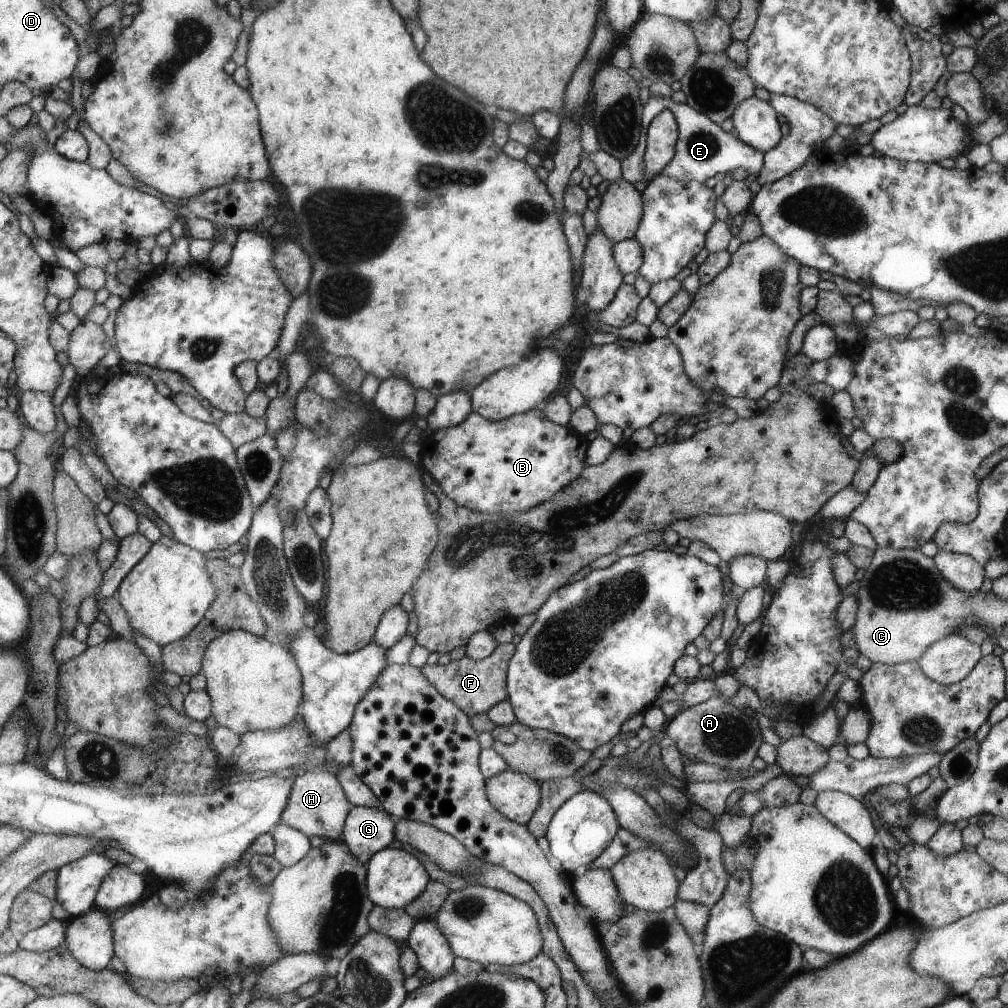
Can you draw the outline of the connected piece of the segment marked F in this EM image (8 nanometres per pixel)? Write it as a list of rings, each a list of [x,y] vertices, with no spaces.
[[[512,643],[498,644],[489,656],[475,660],[467,655],[459,660],[452,660],[444,665],[426,663],[420,667],[425,678],[438,690],[443,698],[450,699],[467,714],[485,713],[491,706],[508,698],[506,690],[506,670],[510,658],[514,656],[515,646]]]

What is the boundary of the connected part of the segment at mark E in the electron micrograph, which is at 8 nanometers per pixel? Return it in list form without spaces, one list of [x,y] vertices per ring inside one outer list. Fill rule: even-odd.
[[[649,96],[647,102],[642,106],[640,120],[640,135],[634,151],[626,158],[620,160],[622,173],[620,178],[631,184],[642,185],[650,180],[644,180],[644,154],[646,149],[647,129],[653,117],[662,110],[670,110],[675,117],[677,125],[677,136],[674,144],[674,153],[671,160],[660,170],[659,175],[672,178],[675,181],[697,181],[703,183],[707,178],[729,173],[733,169],[744,168],[748,174],[757,176],[761,173],[765,154],[761,151],[747,146],[747,143],[739,140],[735,134],[724,132],[717,123],[711,122],[707,115],[687,106],[687,103],[675,103],[670,98]]]

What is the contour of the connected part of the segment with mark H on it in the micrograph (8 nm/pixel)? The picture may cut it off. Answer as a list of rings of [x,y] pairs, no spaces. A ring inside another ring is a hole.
[[[325,769],[305,771],[302,776],[296,777],[290,790],[289,800],[278,818],[279,824],[297,829],[308,838],[326,838],[327,841],[336,841],[342,834],[346,814],[353,808],[341,783],[333,773]]]

